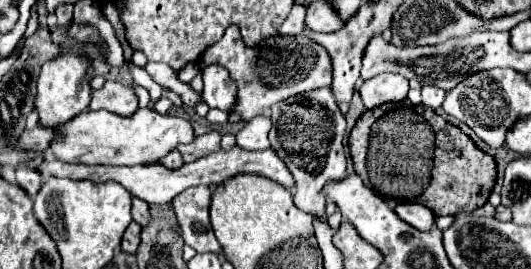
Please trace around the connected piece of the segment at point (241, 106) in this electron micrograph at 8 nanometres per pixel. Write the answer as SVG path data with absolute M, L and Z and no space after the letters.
M273 35L255 47L245 45L245 79L235 79L237 101L231 111L237 113L241 121L251 121L277 101L285 101L297 93L331 87L331 71L329 53L305 35Z

